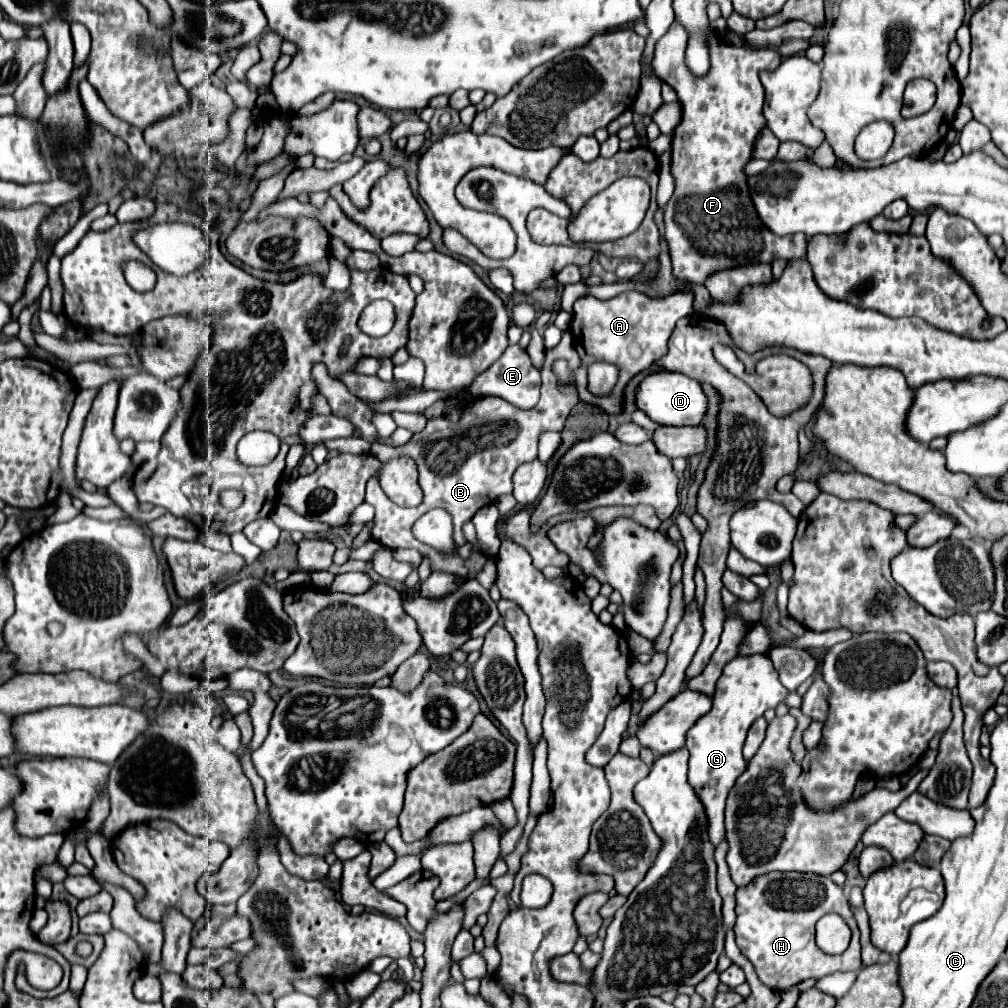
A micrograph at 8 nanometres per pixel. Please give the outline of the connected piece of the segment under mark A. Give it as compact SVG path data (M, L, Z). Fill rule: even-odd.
M636 290L622 292L614 296L612 300L598 300L588 294L574 302L574 318L570 328L574 336L578 338L578 354L582 360L582 372L594 362L610 362L618 368L618 382L614 390L608 396L602 396L600 400L596 400L600 408L604 408L606 412L620 410L622 390L626 382L668 352L666 342L676 322L694 312L692 304L694 304L694 292L676 292L672 296L654 300ZM580 302L590 302L590 306L586 304L586 310L582 312Z

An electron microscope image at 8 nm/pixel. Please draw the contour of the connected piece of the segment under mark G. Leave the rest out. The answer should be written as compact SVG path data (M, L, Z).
M767 654L736 656L724 666L710 712L698 718L686 734L686 748L690 750L688 782L706 810L708 840L712 846L718 846L724 840L726 794L732 788L732 782L746 768L746 760L742 756L746 732L756 718L760 718L768 708L776 708L786 696L788 690L778 680L778 672Z

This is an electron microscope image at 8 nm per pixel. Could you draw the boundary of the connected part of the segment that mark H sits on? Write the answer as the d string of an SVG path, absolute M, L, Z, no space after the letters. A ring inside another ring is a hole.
M804 872L788 874L762 874L752 880L752 884L738 888L736 892L736 944L740 952L752 962L760 982L770 990L784 992L804 980L818 980L834 972L856 972L860 968L860 930L850 912L850 904L840 886L830 878ZM836 912L840 914L852 930L850 946L838 954L824 954L814 942L814 926L824 916Z

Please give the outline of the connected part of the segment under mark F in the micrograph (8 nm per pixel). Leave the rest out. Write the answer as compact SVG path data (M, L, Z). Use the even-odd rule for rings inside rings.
M674 22L670 30L656 42L654 46L654 72L656 76L674 88L678 102L682 106L682 122L676 126L672 136L672 162L670 172L674 178L674 194L664 210L666 224L666 244L672 256L674 276L704 284L710 272L724 270L724 266L736 264L752 264L752 262L772 262L772 258L804 258L806 256L806 236L792 234L788 238L776 238L776 234L768 234L764 226L760 226L760 218L756 218L756 210L752 210L752 200L748 198L746 174L742 168L752 158L752 146L760 128L766 126L762 116L764 104L764 86L760 82L762 70L774 70L780 66L780 56L774 50L746 50L732 48L718 34L712 34L712 42L708 48L712 50L712 70L704 78L696 78L688 74L684 66L684 50L686 50L688 34L686 30Z

